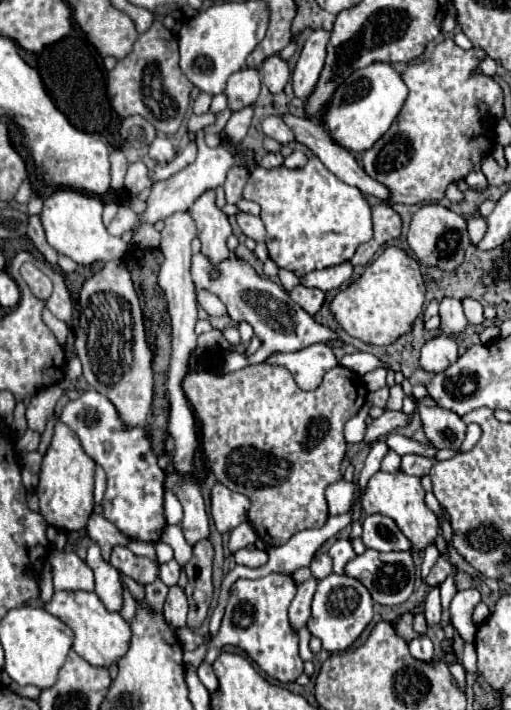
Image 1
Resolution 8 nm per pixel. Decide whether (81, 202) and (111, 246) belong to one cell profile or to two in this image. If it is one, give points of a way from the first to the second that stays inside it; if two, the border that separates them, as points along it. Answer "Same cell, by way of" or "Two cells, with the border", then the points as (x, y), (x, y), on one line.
Same cell, by way of (92, 241)

